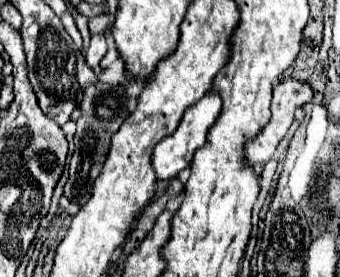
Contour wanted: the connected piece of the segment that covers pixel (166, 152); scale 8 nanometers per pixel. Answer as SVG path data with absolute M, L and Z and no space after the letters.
M213 91L205 93L195 105L191 105L191 107L183 113L179 127L177 127L171 135L167 135L165 139L161 139L161 141L157 143L155 153L153 153L153 169L155 169L155 173L157 173L157 179L173 179L173 177L177 177L177 173L179 173L181 169L185 169L185 167L191 163L195 149L199 149L201 145L205 145L207 131L209 131L211 125L215 123L217 115L221 113L221 105L223 105L223 101L221 101L221 95L219 95L219 93L213 93Z

